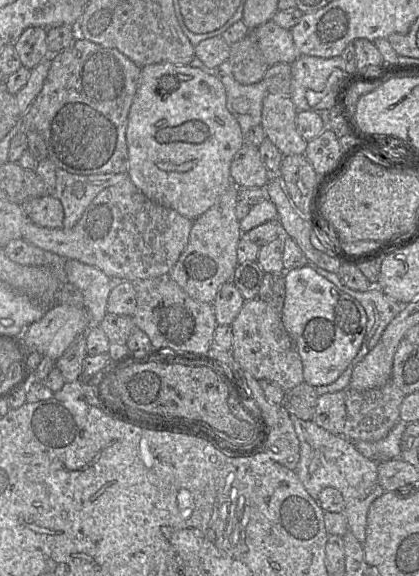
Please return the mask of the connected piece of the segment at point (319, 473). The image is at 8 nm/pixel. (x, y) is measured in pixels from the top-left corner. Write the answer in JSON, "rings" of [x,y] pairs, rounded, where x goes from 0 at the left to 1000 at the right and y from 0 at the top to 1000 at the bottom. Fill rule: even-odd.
{"rings":[[[697,724],[714,764],[716,797],[704,818],[735,858],[759,868],[768,849],[795,845],[821,866],[819,892],[831,905],[833,922],[862,943],[874,932],[876,892],[888,872],[919,852],[902,833],[902,802],[862,790],[840,766],[797,755],[761,741],[747,731]]]}

